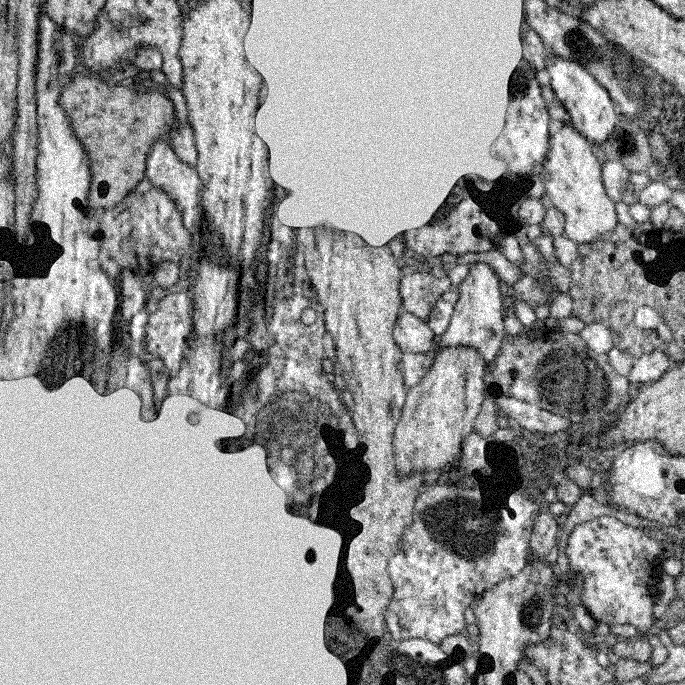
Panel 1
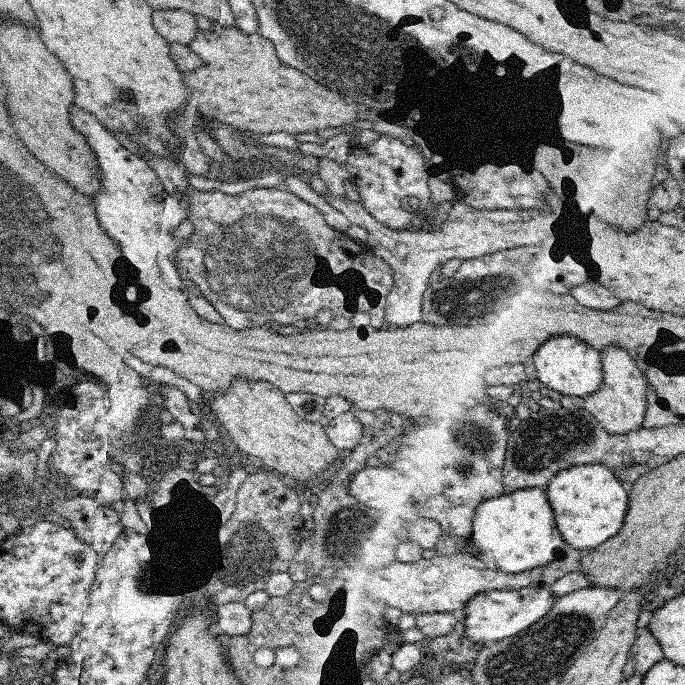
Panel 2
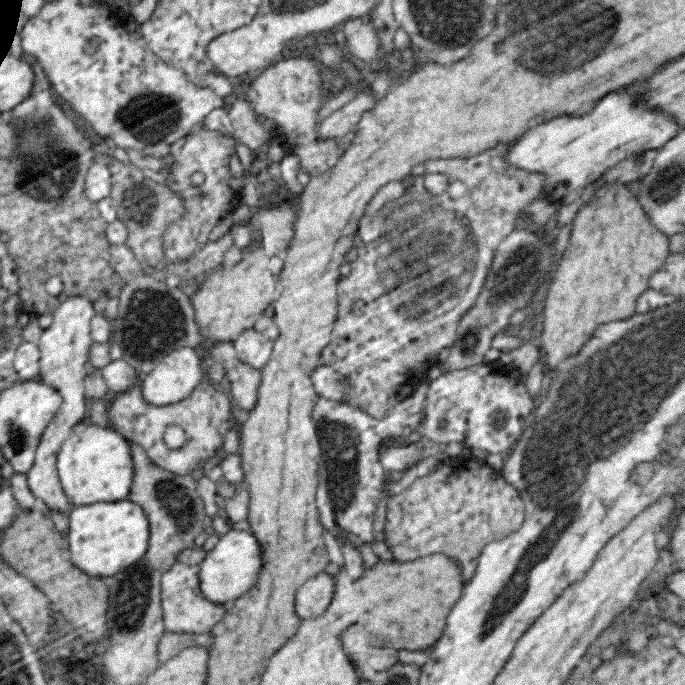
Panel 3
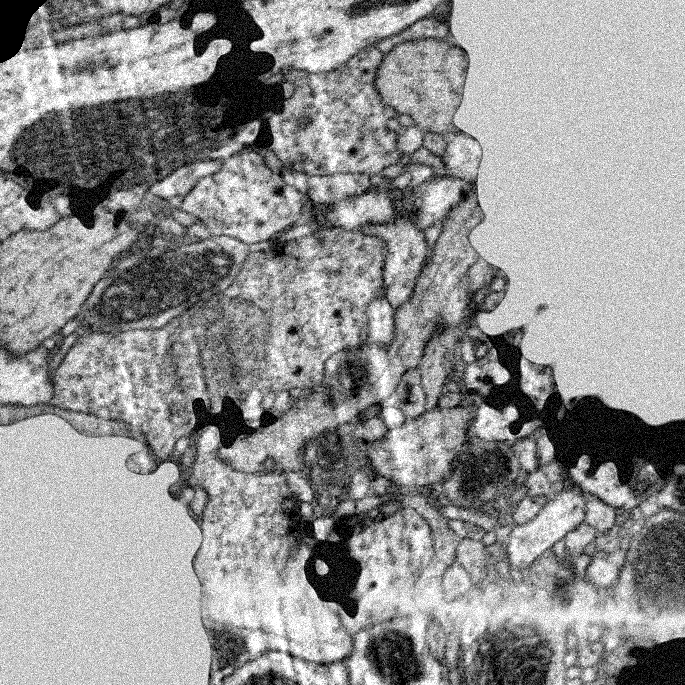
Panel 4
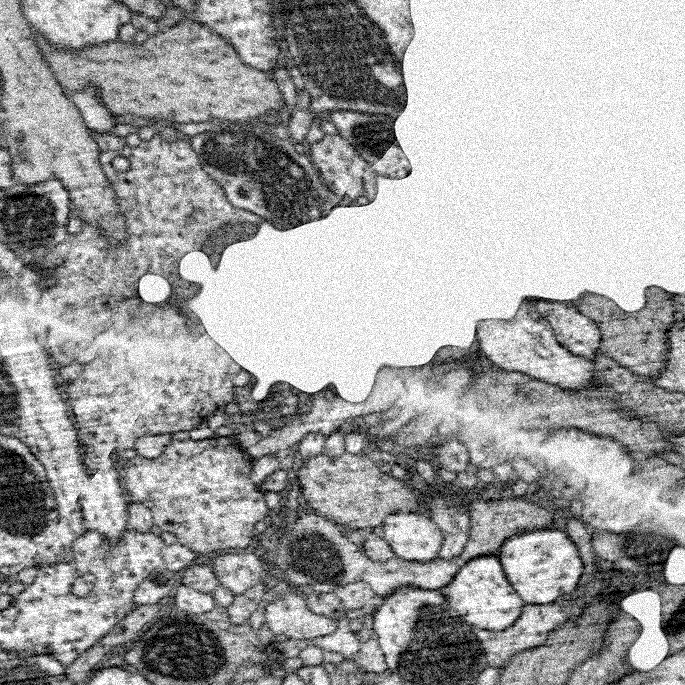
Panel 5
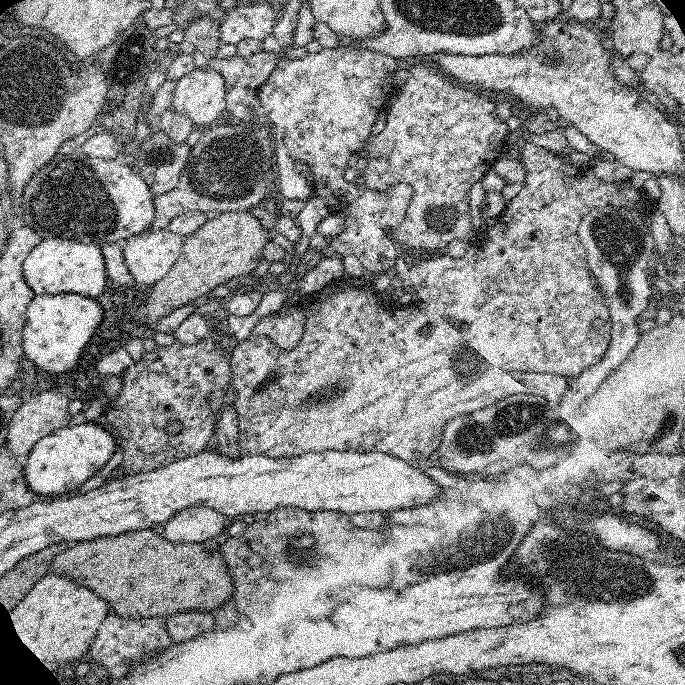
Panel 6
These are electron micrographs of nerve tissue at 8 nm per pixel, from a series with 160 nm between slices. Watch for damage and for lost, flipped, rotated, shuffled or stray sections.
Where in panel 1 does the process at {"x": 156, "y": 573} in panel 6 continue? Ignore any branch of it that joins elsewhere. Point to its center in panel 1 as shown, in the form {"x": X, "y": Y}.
{"x": 115, "y": 125}

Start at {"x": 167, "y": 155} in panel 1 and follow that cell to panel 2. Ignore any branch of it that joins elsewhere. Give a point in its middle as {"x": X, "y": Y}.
{"x": 468, "y": 233}

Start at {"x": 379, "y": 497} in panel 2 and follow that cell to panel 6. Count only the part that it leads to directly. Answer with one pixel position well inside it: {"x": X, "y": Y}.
{"x": 149, "y": 256}

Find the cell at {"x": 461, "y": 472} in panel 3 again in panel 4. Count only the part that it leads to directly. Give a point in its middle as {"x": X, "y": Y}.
{"x": 334, "y": 122}

